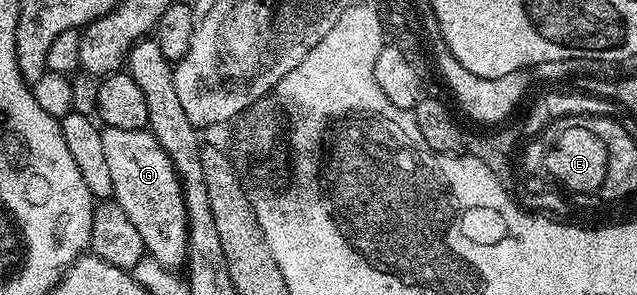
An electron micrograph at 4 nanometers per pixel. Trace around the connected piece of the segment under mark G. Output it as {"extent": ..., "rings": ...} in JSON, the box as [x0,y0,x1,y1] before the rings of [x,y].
{"extent":[101,127,187,269],"rings":[[[103,127],[101,145],[105,149],[109,173],[113,177],[113,198],[121,205],[121,209],[125,209],[125,214],[128,215],[129,221],[133,221],[137,233],[141,233],[144,252],[161,265],[172,269],[182,268],[187,261],[187,210],[183,200],[183,182],[175,171],[169,153],[161,149],[157,137],[149,129],[138,131]]]}

